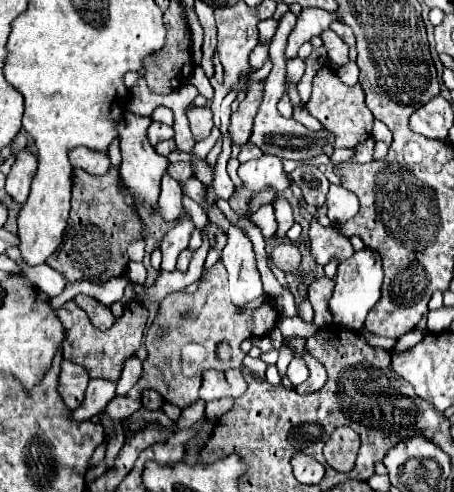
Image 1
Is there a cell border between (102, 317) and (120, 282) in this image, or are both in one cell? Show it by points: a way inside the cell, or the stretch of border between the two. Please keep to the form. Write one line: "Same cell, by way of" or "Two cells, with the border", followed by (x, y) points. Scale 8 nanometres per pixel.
Two cells, with the border (75, 298), (81, 294), (89, 295), (90, 297), (94, 297), (94, 299), (97, 299), (100, 303), (102, 303), (102, 305), (110, 306)

